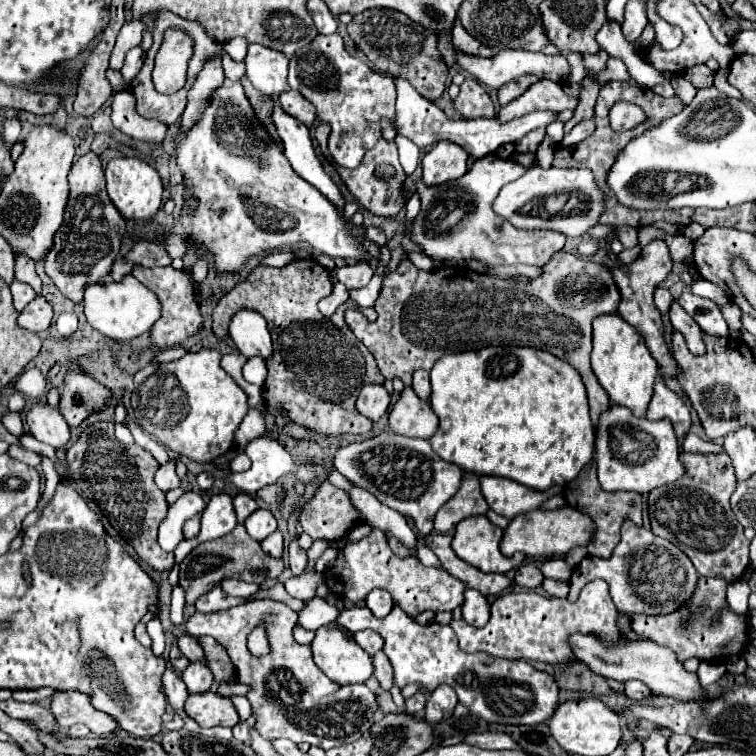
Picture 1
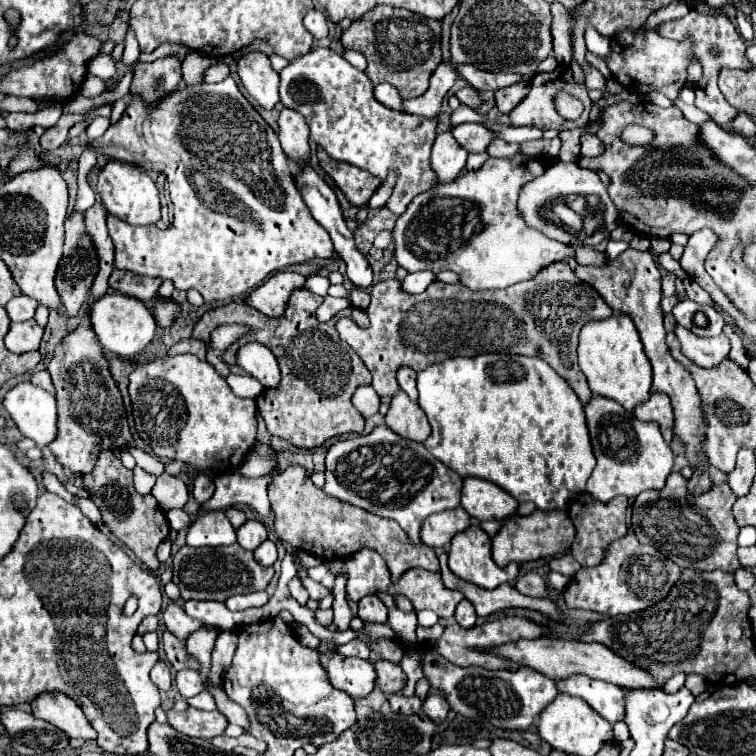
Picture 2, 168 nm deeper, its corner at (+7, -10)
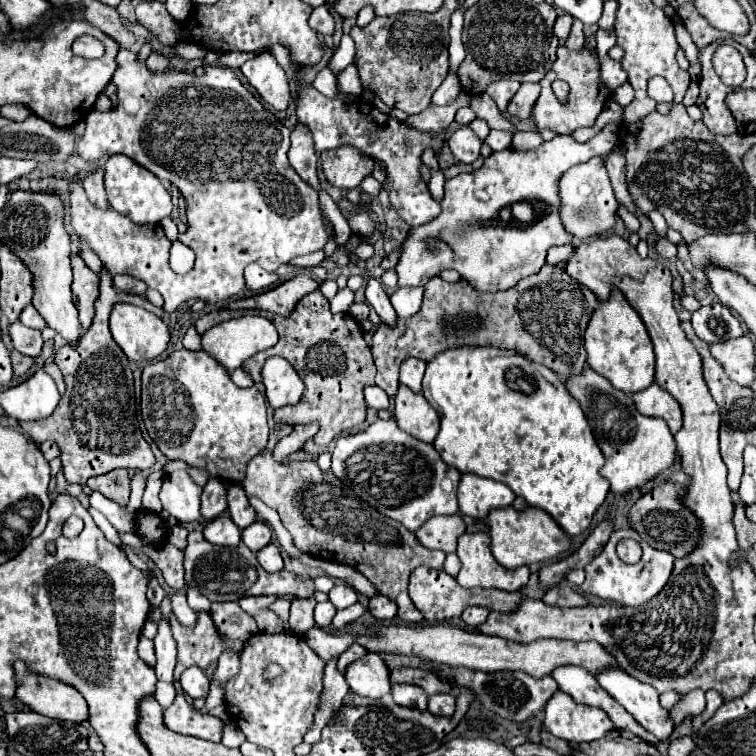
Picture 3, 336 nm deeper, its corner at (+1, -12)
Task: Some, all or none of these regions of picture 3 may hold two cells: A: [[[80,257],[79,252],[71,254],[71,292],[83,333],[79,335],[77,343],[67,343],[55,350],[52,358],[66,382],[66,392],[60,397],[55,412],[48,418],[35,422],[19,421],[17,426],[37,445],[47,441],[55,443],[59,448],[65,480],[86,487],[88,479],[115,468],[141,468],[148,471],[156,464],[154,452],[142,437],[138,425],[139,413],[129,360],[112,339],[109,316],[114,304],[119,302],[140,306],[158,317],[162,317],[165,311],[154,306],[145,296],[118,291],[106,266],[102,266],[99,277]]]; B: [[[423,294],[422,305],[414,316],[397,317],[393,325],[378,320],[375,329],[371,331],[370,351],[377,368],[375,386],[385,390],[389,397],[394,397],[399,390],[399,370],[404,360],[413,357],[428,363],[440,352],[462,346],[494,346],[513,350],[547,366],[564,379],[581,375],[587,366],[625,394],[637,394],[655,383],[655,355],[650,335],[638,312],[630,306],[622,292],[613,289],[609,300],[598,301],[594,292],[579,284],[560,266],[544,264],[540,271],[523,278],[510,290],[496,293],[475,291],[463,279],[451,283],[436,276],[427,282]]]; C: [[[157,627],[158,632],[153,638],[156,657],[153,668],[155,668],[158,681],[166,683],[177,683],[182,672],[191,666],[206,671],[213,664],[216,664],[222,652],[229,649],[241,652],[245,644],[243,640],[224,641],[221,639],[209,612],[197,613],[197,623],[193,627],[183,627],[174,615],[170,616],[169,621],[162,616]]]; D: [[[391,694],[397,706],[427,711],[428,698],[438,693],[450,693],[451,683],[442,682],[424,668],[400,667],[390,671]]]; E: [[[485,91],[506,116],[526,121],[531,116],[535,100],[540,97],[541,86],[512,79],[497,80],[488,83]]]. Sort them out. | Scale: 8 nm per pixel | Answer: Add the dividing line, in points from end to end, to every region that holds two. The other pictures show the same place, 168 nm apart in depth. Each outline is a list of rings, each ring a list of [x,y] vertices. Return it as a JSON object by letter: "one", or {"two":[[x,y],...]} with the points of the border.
{"A":{"two":[[99,277],[98,295],[93,303],[94,312],[91,324],[83,331]]},"B":{"two":[[600,301],[583,331],[586,365]]},"C":{"two":[[169,621],[170,634],[176,645],[176,662],[173,670],[173,677],[176,682]]},"D":{"two":[[391,685],[393,683],[417,685],[428,697]]},"E":{"two":[[521,83],[509,99],[506,105],[506,113]]}}

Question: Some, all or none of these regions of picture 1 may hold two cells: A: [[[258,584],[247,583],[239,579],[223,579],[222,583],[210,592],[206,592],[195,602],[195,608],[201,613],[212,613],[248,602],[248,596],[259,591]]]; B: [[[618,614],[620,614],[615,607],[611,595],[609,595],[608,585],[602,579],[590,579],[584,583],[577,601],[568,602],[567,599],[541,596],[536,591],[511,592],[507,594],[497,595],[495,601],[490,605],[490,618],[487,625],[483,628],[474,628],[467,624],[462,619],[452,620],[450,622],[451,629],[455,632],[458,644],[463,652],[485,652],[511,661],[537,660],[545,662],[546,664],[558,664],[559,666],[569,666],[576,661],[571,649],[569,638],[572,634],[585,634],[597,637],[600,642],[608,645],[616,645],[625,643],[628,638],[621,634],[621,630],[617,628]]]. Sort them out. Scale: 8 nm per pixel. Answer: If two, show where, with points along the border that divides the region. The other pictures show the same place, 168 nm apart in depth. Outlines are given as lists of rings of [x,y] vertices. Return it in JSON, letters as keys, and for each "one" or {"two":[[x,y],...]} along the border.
{"A":{"two":[[220,586],[228,595],[247,599]]},"B":"one"}

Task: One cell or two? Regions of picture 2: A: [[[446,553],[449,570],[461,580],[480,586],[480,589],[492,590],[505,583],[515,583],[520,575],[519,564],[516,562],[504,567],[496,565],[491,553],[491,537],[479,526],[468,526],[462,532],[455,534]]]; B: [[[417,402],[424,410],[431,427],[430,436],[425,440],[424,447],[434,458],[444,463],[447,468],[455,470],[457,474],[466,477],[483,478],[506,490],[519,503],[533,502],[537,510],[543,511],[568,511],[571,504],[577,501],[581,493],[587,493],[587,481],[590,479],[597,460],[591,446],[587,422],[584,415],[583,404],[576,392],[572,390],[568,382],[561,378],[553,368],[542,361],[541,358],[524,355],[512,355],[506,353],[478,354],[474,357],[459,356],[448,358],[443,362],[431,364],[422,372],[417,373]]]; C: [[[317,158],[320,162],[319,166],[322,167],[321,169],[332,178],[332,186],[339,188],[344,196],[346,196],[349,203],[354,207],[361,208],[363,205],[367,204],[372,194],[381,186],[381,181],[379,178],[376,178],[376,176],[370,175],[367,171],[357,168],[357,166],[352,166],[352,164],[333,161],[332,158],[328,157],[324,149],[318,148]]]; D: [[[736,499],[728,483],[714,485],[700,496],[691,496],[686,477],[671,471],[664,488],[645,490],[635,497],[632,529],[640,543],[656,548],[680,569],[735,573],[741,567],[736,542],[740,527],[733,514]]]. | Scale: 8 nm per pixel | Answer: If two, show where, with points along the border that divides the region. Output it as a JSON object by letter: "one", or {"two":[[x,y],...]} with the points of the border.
{"A":"one","B":"one","C":"one","D":"one"}

